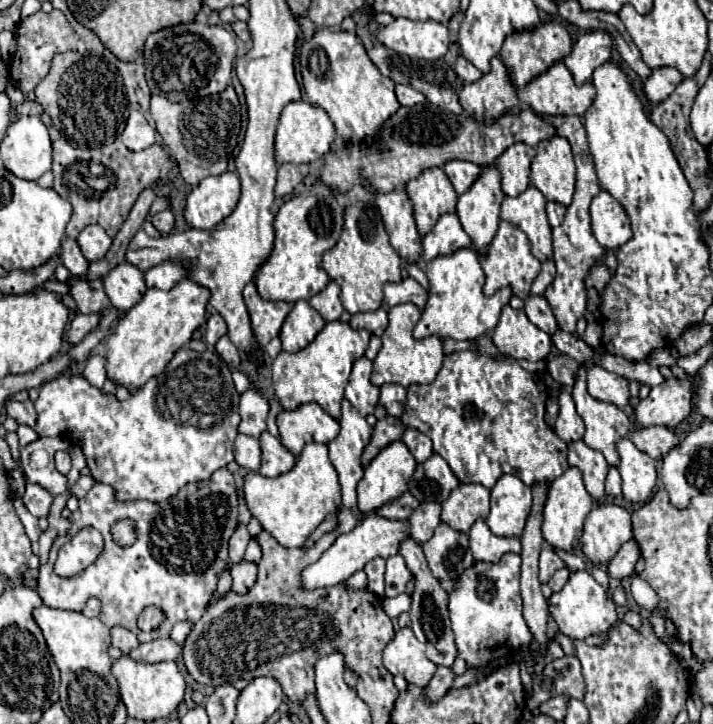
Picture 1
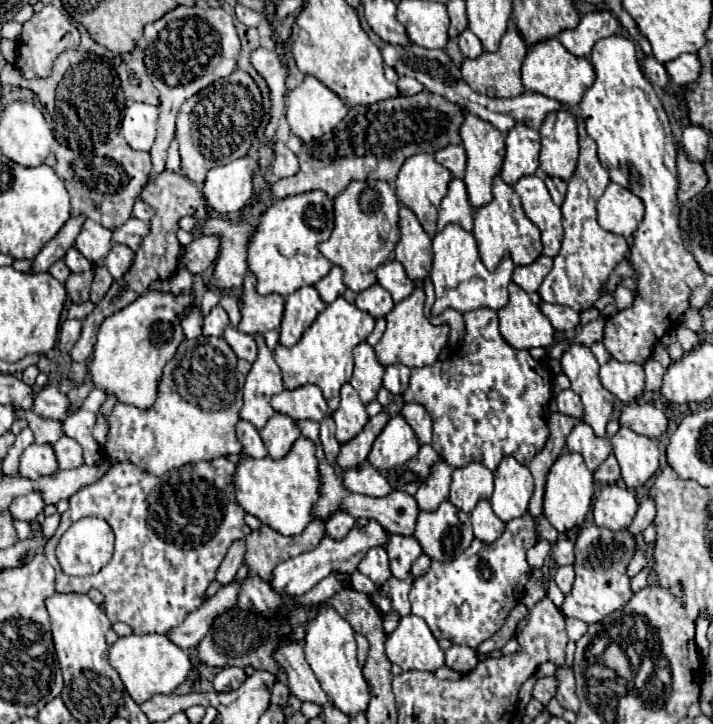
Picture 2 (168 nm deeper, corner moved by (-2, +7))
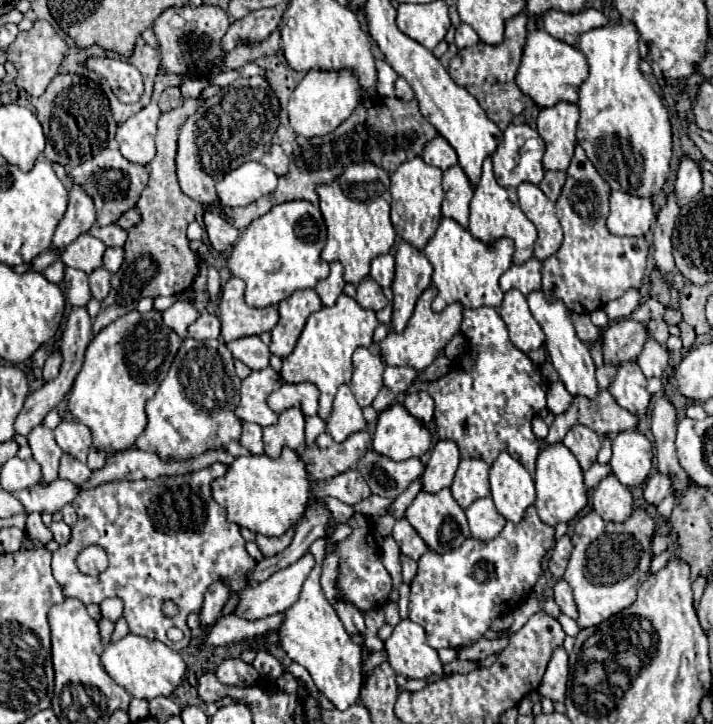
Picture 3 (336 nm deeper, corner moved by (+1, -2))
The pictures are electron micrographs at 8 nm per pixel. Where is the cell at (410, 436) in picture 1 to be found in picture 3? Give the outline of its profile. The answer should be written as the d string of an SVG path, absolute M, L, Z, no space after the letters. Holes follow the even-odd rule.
M412 393L412 395L406 395L404 407L406 407L406 411L414 419L418 419L424 425L428 425L432 421L434 405L432 405L432 397L428 397L428 393Z

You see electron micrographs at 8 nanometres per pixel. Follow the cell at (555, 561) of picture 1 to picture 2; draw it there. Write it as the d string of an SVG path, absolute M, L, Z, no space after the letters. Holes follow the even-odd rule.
M559 538L551 550L551 556L557 560L559 566L565 564L573 564L575 556L573 556L573 542L569 542L567 538Z

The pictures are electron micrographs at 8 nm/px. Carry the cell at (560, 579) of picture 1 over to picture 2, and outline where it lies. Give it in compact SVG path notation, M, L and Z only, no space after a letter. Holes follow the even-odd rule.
M561 566L555 574L555 582L563 594L569 594L573 586L573 566Z

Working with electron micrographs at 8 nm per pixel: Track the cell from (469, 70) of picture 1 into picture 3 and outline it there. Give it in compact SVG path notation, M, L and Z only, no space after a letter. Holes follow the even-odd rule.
M460 25L458 29L456 29L456 47L462 51L462 49L466 49L466 47L474 47L474 45L478 45L480 43L480 39L478 39L478 35L474 33L474 29L470 27L470 25Z

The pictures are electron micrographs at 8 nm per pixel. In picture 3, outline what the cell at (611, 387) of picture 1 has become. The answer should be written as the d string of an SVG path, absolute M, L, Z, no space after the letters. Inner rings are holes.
M638 363L620 365L608 391L616 399L616 403L628 409L630 413L634 415L646 413L650 403L650 393L646 391L646 377L642 375Z

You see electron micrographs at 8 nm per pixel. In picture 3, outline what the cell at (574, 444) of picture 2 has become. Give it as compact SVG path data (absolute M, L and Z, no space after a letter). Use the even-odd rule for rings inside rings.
M584 425L572 427L566 433L562 443L572 451L572 455L578 459L578 463L584 471L596 463L596 457L600 451L600 437L592 429L588 429Z

